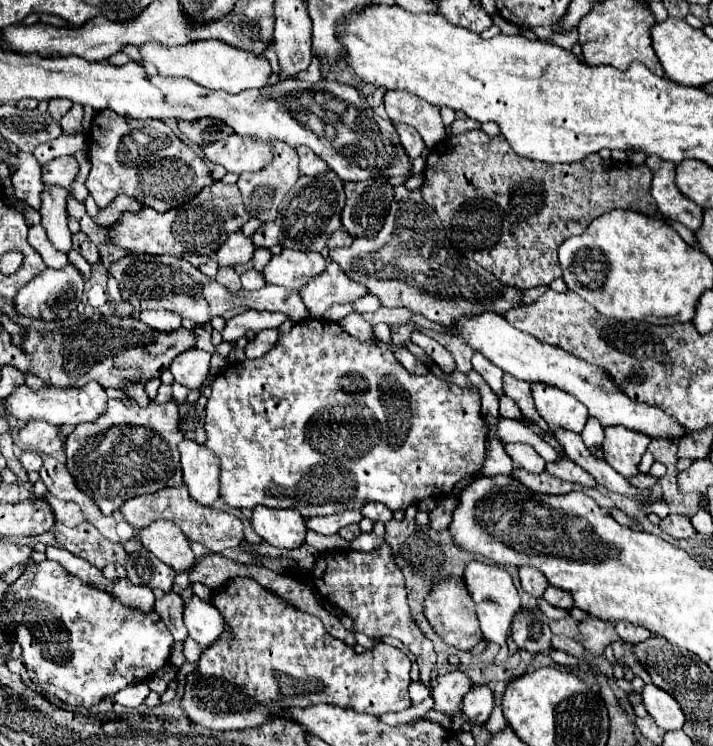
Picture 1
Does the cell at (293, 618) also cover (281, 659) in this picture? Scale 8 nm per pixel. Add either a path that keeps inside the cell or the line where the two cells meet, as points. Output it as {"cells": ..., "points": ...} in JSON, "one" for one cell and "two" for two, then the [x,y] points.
{"cells":"one","points":[[287,615]]}

